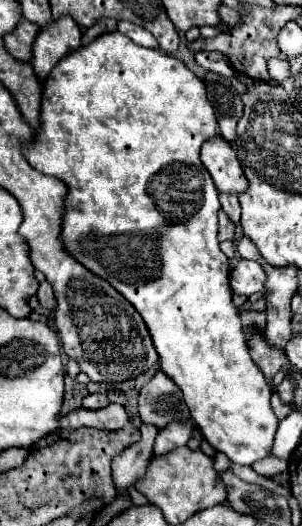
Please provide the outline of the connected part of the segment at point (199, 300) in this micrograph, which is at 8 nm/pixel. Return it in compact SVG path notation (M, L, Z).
M119 31L113 33L103 33L95 41L91 41L85 47L79 47L71 53L67 53L55 69L49 73L49 77L43 83L43 101L41 101L41 117L39 117L39 129L33 133L33 143L25 145L25 159L33 169L37 169L43 175L51 175L55 179L61 179L67 187L65 195L65 215L61 217L61 243L65 251L81 263L85 269L95 273L97 277L105 279L109 285L113 285L143 317L155 351L159 355L159 365L165 375L169 375L179 389L183 391L183 399L191 411L191 419L197 423L201 429L203 437L221 453L225 453L231 461L241 463L241 465L253 465L259 459L265 459L271 449L271 441L277 429L277 417L271 411L269 399L271 399L271 387L263 373L257 369L257 365L251 361L249 349L247 349L247 339L245 331L237 313L237 307L231 301L231 289L227 285L229 279L229 259L221 253L219 241L217 241L217 211L221 209L219 199L217 199L217 187L207 173L203 165L199 165L199 149L201 145L217 135L217 119L213 107L209 107L207 93L203 81L191 73L181 61L169 55L161 55L157 49L145 49L135 45L129 37L125 37Z

